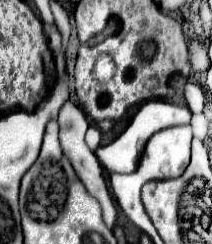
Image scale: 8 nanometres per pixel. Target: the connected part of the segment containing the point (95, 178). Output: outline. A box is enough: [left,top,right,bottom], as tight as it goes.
[59,100,117,228]

